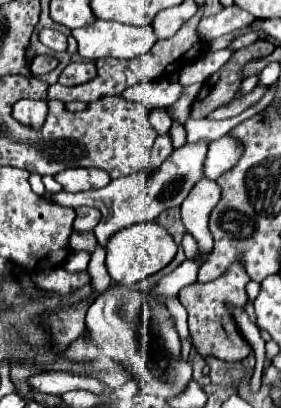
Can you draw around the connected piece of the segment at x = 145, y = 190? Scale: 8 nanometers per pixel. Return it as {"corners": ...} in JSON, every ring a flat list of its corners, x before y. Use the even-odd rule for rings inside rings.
{"corners":[[204,140,198,142,186,142,184,146,176,148,166,162,162,162,154,172,134,172,130,176,124,178,116,178,112,180,108,186,100,188,100,190,88,190,88,192,78,192,78,194,70,194,70,192,58,192,52,194,50,200,60,204,60,206,70,206,70,208,78,208,78,206,94,206,102,212,102,220,98,222,98,228,94,230,96,238,100,244,106,244,106,240,130,226,130,224,138,224,138,222,152,222,160,212,164,212,166,208,172,206,180,206,182,200,190,194,190,190,196,186,196,182,200,182,204,178,204,160,206,160,206,150,208,144]]}

